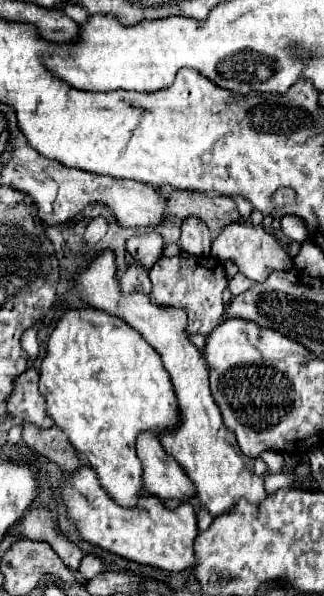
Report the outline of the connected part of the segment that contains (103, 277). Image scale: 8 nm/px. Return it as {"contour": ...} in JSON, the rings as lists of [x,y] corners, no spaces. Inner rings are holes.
{"contour":[[[105,249],[93,257],[85,257],[83,261],[85,263],[73,275],[69,289],[73,289],[77,297],[81,297],[89,307],[123,319],[129,327],[139,331],[163,359],[163,367],[171,377],[179,403],[179,423],[173,429],[161,433],[159,441],[165,453],[173,455],[173,459],[193,481],[195,497],[199,499],[201,507],[209,511],[211,517],[219,517],[225,511],[233,511],[241,499],[249,501],[251,505],[261,505],[261,501],[267,497],[263,477],[251,471],[253,459],[245,457],[241,449],[237,449],[237,439],[233,433],[229,433],[229,429],[225,429],[225,423],[221,421],[221,411],[217,409],[217,403],[213,401],[209,389],[207,361],[203,353],[189,341],[189,333],[185,329],[185,309],[165,309],[161,305],[155,305],[149,295],[137,289],[123,293],[117,279],[115,253],[111,249]]]}

